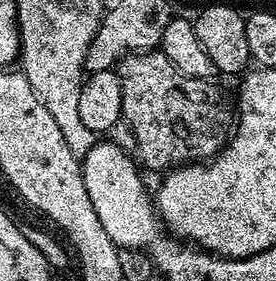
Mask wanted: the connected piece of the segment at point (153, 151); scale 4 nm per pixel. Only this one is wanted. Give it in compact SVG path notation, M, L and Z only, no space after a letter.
M160 49L127 55L115 70L123 85L123 121L133 134L142 168L165 173L186 163L208 161L229 142L235 107L219 84L185 75Z

